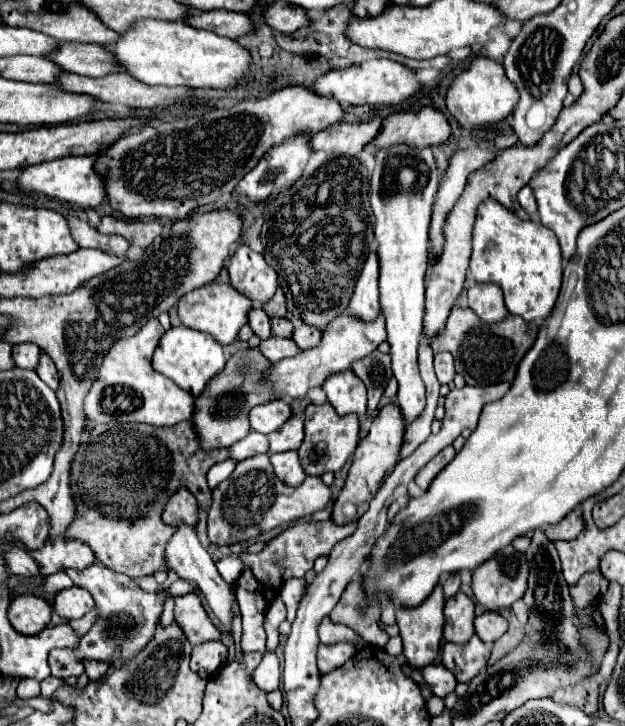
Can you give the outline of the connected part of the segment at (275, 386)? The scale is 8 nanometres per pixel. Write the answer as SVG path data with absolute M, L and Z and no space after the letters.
M340 313L334 321L326 325L322 331L322 341L314 349L300 351L296 357L278 361L270 365L266 371L266 385L272 389L272 393L280 399L302 399L306 397L308 389L320 387L328 375L346 371L354 361L370 355L382 341L386 341L386 329L384 329L384 315L378 313L376 321L360 321L358 317L350 313Z

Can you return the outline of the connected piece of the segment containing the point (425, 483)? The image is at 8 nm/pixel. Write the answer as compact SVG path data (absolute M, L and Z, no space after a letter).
M446 447L446 449L442 449L442 453L438 453L424 469L420 469L420 473L416 475L416 485L422 489L422 491L426 491L428 487L430 487L430 483L432 483L432 479L454 459L454 455L456 455L456 451L454 451L454 447Z

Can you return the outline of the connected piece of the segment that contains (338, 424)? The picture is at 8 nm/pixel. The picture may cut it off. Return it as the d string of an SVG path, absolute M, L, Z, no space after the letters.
M330 403L322 405L308 405L304 411L304 427L306 427L306 437L298 449L300 453L300 463L308 475L322 475L326 471L338 471L346 463L346 459L354 453L358 445L358 431L360 423L358 417L344 415L340 417Z

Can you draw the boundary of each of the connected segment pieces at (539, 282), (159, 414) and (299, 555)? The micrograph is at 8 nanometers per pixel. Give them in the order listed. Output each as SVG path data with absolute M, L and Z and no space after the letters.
M482 201L476 211L470 275L476 283L496 283L504 291L506 309L524 321L542 321L552 311L562 283L562 253L550 229L522 221L498 201Z
M150 319L136 335L116 341L104 355L104 361L92 381L92 387L84 399L84 431L92 431L100 423L148 423L156 427L176 425L190 419L194 413L194 397L168 377L156 373L150 365L150 357L164 335L164 327L158 319Z
M330 519L326 521L300 521L294 527L284 529L278 537L270 539L270 543L264 547L264 551L252 555L252 553L240 553L240 559L244 563L242 575L236 579L236 597L240 603L240 613L242 613L242 625L244 625L244 635L240 641L240 649L244 653L250 651L262 651L266 645L266 633L262 627L264 621L264 611L268 607L268 601L276 597L280 587L284 585L284 579L292 577L304 577L306 571L314 567L314 561L322 555L330 555L332 545L338 541L350 537L356 531L356 525L332 525Z

